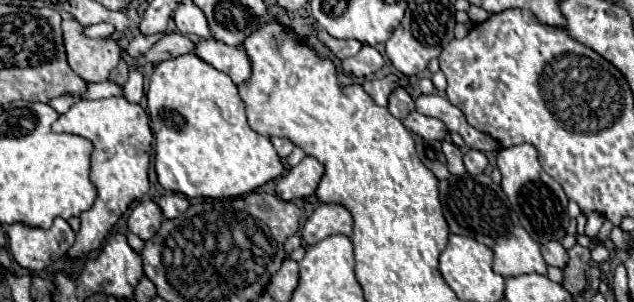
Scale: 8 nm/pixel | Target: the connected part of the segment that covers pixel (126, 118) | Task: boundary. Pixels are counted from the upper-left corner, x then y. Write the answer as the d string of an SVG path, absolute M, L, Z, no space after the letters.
M123 96L105 100L79 100L53 122L51 130L83 136L93 144L91 182L97 188L97 200L89 210L85 210L79 216L81 228L77 232L75 244L67 252L67 258L77 260L97 250L105 240L105 236L109 234L109 230L129 208L129 204L147 194L149 190L147 168L153 134L145 110L139 104L127 102Z

